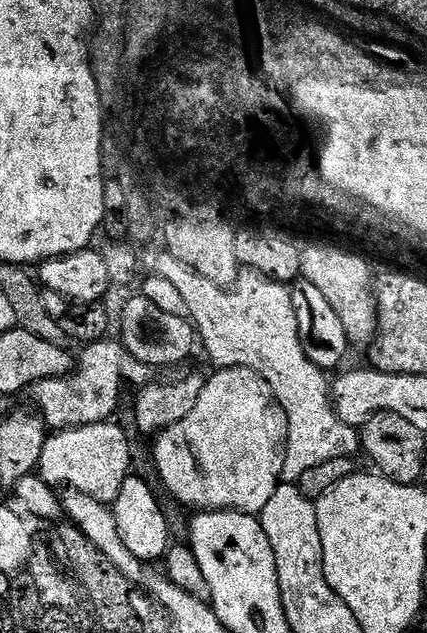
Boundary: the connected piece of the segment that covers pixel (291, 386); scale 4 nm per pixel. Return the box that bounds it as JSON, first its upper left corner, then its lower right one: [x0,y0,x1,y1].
[151,253,361,483]

